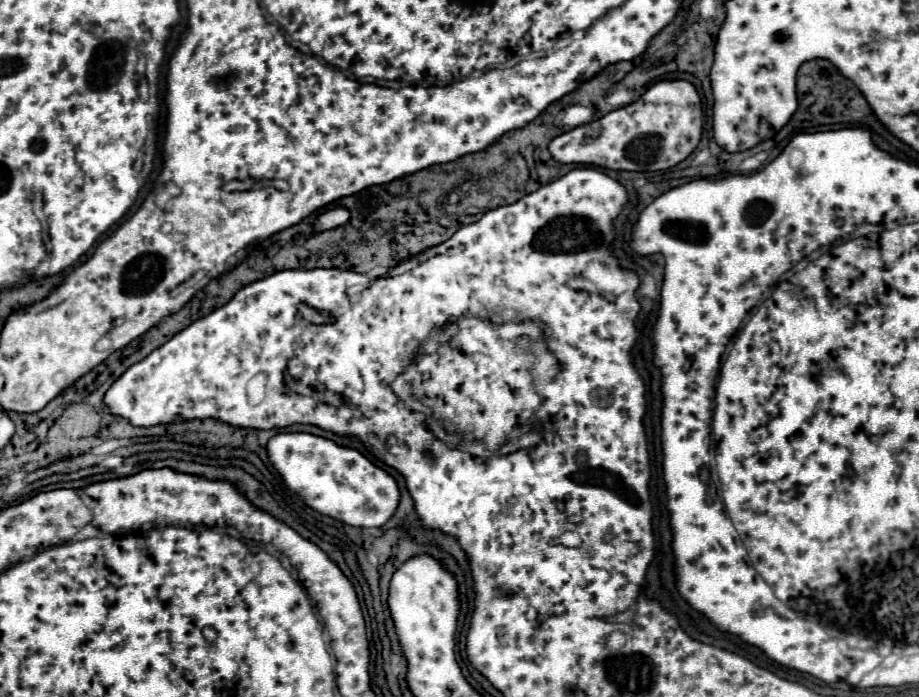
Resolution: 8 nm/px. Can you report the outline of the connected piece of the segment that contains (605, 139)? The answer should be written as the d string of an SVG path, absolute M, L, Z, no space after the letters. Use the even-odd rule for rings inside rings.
M660 80L636 102L556 136L550 142L550 154L562 164L592 164L608 170L652 172L668 170L686 160L698 146L700 136L702 104L694 84L688 80Z

